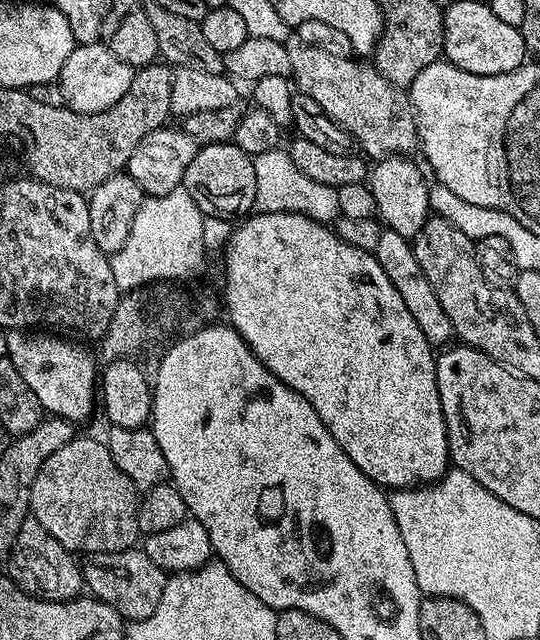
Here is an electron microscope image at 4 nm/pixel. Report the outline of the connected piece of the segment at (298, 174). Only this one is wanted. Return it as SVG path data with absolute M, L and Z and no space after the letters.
M276 148L253 156L255 179L255 205L257 214L262 212L298 212L321 223L334 223L341 218L336 188L313 181L302 173L289 157L287 150Z

